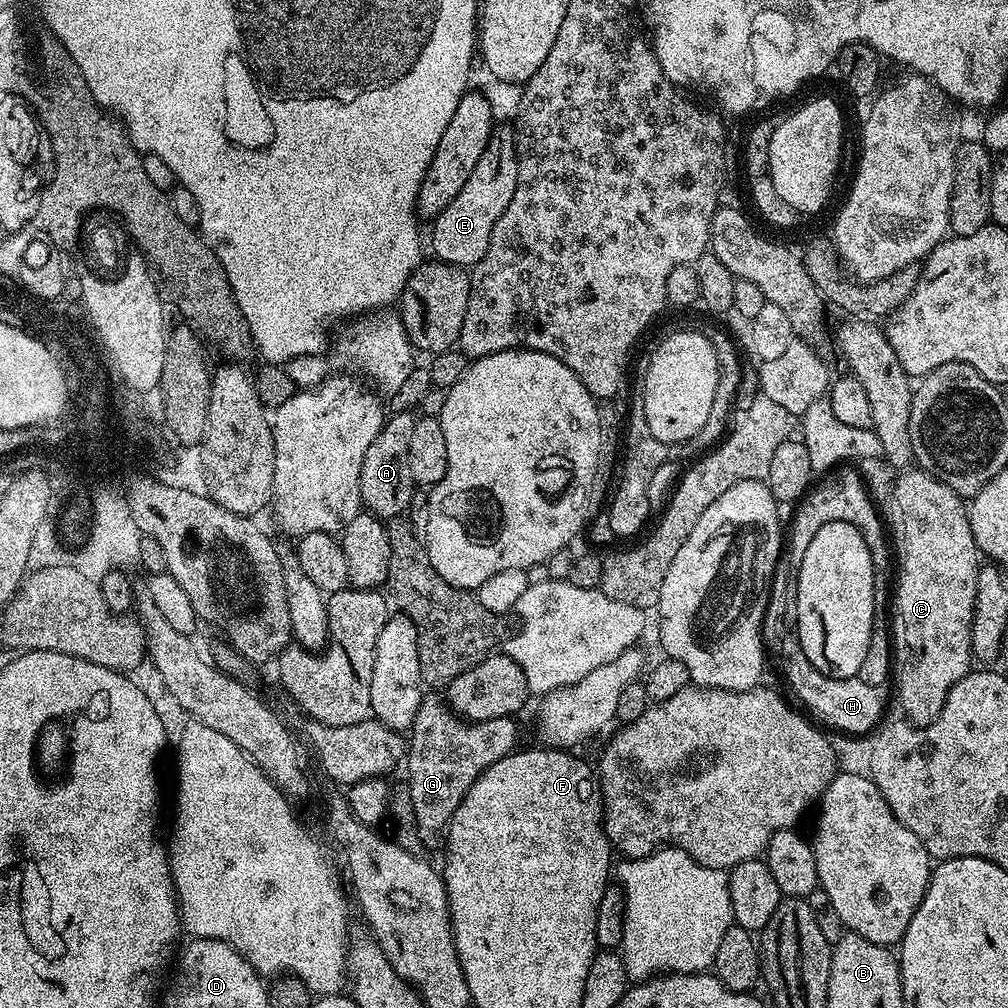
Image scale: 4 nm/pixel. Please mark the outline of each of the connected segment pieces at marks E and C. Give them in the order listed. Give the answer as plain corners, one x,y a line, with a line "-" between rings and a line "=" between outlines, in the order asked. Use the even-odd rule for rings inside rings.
497,127
486,150
482,150
482,158
478,158
478,166
474,166
470,178
466,178
462,190
454,194
454,202
450,202
450,206
446,206
446,210
442,210
431,221
435,259
439,263
454,264
465,270
475,266
486,254
490,246
490,234
494,234
494,226
498,218
502,218
502,210
510,206
510,198
514,198
517,186
518,162
513,129
=
904,470
896,477
890,507
890,540
894,545
894,591
890,596
891,655
894,657
894,682
900,695
900,708
911,723
929,724
942,710
950,690
974,664
970,630
974,598
982,557
970,530
965,497
950,490
938,478
923,470

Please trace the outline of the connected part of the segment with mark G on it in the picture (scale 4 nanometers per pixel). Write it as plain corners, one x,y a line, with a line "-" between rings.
432,694
425,695
424,700
418,706
418,710
414,714
414,722
410,729
410,735
406,740
406,764
408,762
408,790
406,790
406,797
410,805
410,816
416,819
416,836
428,848
436,848
445,843
448,825
452,822
452,815
454,810
458,810
458,806
462,802
462,798
470,790
470,786
474,786
474,782
482,773
490,766
494,766
494,762
498,762
502,758
506,758
510,753
517,751
520,740
520,728
515,723
517,722
513,717
503,716
502,718
494,718
493,720
473,720
471,722
464,719
462,716
457,716
452,711
451,707
443,699
440,700

